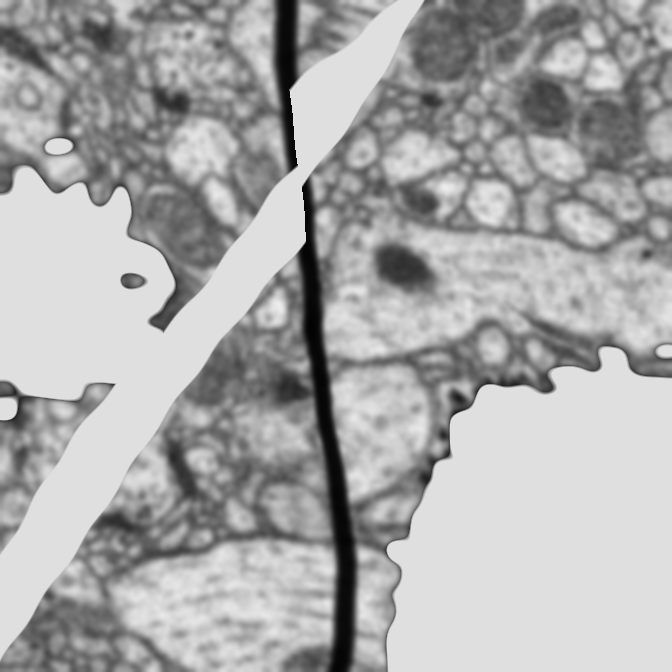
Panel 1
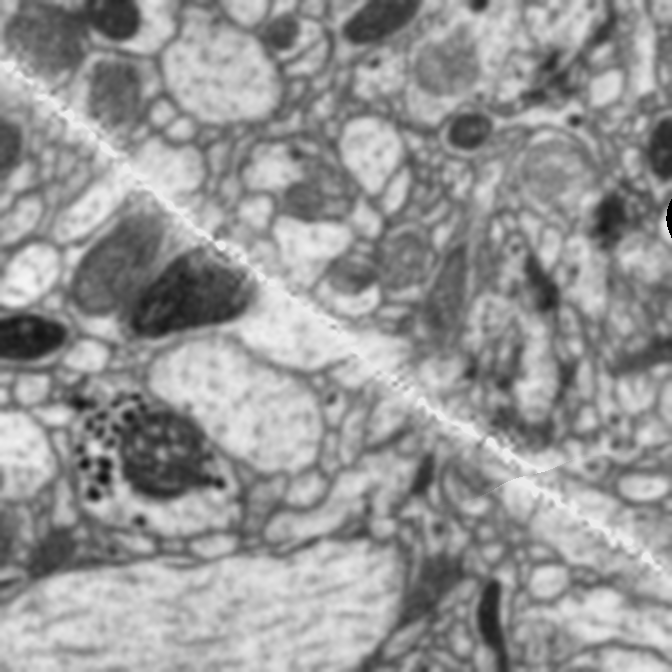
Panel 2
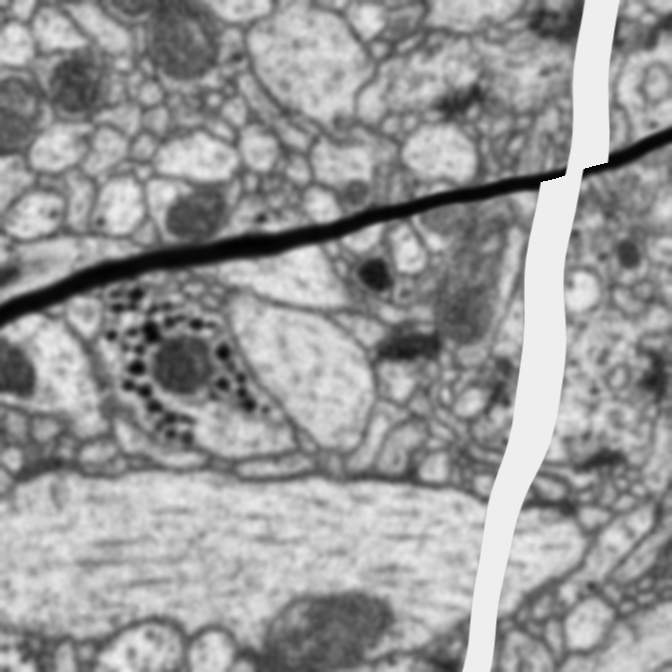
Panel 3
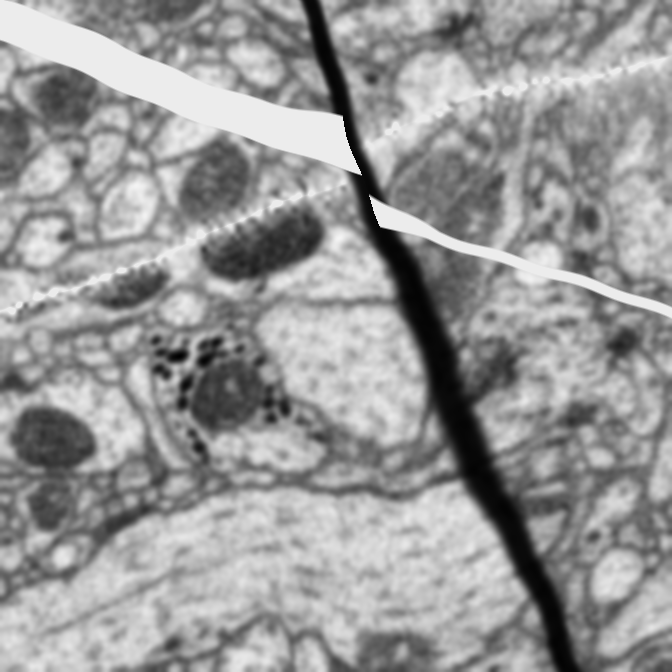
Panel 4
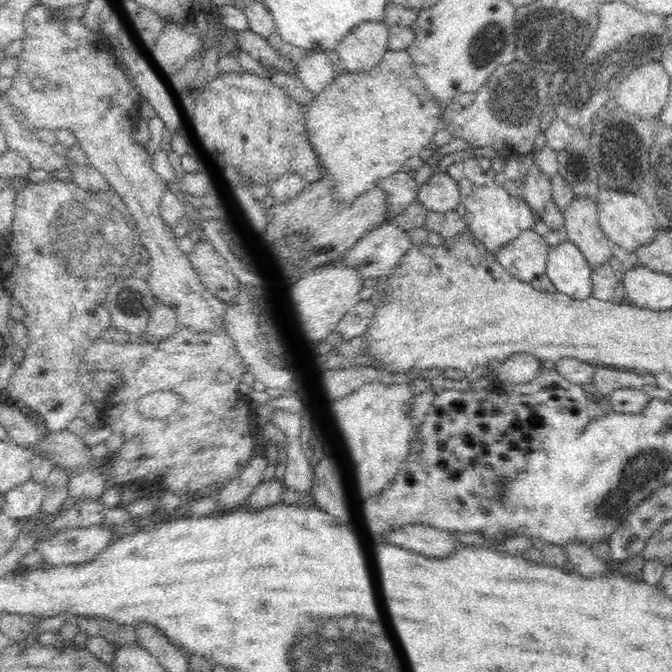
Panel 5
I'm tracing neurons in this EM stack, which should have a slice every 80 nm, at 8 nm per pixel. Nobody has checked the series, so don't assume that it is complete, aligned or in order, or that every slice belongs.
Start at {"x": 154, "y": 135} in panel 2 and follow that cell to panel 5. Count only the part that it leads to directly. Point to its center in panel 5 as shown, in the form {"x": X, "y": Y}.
{"x": 444, "y": 193}

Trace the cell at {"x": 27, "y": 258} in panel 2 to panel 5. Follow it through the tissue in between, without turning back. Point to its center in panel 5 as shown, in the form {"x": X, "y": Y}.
{"x": 569, "y": 272}

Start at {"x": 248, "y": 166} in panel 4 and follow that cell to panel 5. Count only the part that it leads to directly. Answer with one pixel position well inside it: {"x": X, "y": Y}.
{"x": 526, "y": 259}

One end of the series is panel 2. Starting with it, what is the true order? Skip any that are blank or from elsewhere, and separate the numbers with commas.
2, 4, 3, 1, 5

